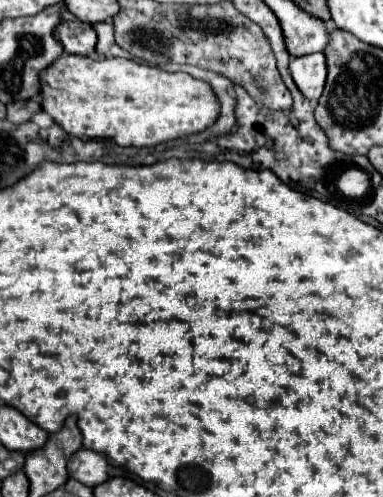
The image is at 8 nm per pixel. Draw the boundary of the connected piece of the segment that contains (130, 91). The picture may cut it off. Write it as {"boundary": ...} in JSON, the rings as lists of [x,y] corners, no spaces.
{"boundary":[[[59,56],[39,74],[41,108],[71,136],[81,140],[113,138],[119,146],[155,146],[179,136],[189,136],[211,126],[219,116],[219,100],[211,86],[185,72],[165,72],[125,58],[93,60],[89,56]]]}

